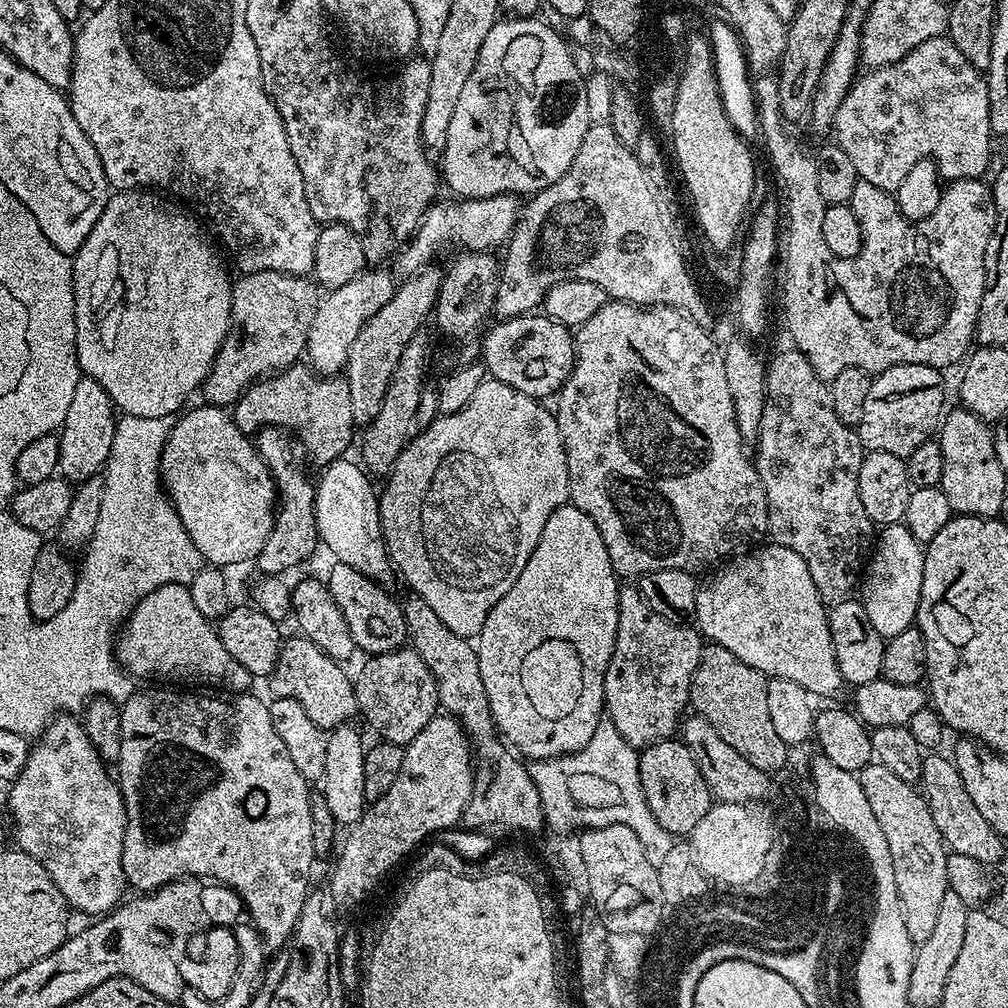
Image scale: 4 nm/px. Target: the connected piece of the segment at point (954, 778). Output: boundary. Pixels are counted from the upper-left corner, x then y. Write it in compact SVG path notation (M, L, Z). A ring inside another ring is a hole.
M928 754L923 757L924 764L921 766L918 784L934 818L934 826L938 826L947 851L964 854L985 866L999 865L1006 849L1005 841L996 833L994 826L990 826L990 822L982 818L978 806L970 802L970 794L966 794L966 786L962 786L962 778L956 769L955 759L948 757L947 760L944 756L936 755L940 754Z

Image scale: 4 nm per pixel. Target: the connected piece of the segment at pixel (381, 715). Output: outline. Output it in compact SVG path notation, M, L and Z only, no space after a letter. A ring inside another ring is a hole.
M410 646L387 652L381 656L368 656L360 673L354 676L356 707L359 715L377 732L385 744L406 746L438 715L440 699L434 674L426 662Z

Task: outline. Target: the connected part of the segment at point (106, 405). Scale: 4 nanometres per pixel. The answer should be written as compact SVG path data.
M81 375L78 386L74 389L74 398L66 418L58 429L60 437L59 475L69 482L88 480L97 475L108 463L110 442L114 442L114 430L118 416L114 411L112 399L94 382L94 378Z

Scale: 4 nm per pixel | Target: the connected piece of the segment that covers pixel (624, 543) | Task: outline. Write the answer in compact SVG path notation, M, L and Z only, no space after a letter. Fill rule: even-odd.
M616 298L604 304L602 310L594 314L594 318L587 320L574 332L576 361L570 378L560 388L558 399L555 401L556 408L554 407L568 467L568 499L575 508L582 510L582 514L592 519L594 526L598 526L598 534L602 534L602 542L606 542L606 554L610 554L610 562L617 577L639 578L658 570L695 573L696 568L704 568L712 563L715 565L731 557L739 544L744 544L755 536L763 537L767 533L766 490L762 486L762 478L755 463L750 456L748 460L747 454L744 453L745 445L740 439L734 418L734 398L730 396L730 385L726 382L724 354L721 345L712 341L711 334L707 332L709 329L696 323L679 308L639 308L636 304L623 304L624 302L623 299Z

